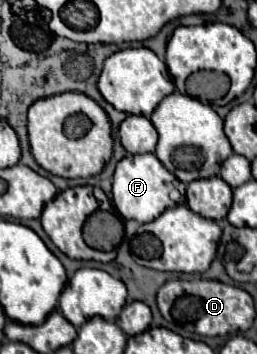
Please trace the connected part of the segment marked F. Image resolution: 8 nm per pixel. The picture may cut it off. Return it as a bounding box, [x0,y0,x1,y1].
[114,153,176,223]

